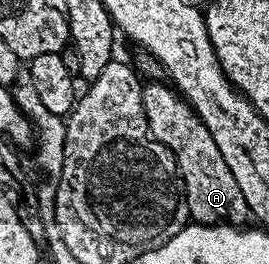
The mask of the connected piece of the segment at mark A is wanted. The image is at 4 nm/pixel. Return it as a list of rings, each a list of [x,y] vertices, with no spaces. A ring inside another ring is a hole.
[[[149,81],[144,84],[141,96],[143,109],[149,122],[149,134],[160,146],[166,147],[177,159],[177,172],[181,174],[181,184],[185,186],[185,200],[189,217],[195,223],[228,223],[230,225],[245,225],[250,222],[249,206],[243,201],[243,193],[231,169],[227,169],[227,161],[223,161],[223,153],[219,153],[219,145],[215,145],[215,137],[203,125],[196,111],[185,102],[184,98],[172,86],[161,81]]]

